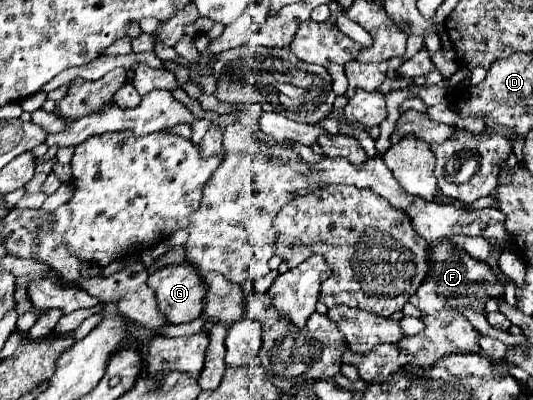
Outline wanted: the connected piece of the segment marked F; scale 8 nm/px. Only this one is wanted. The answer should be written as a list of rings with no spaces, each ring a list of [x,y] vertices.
[[[443,243],[435,249],[431,249],[429,253],[429,263],[431,263],[431,271],[425,279],[425,283],[419,287],[419,291],[409,299],[415,307],[419,307],[425,313],[425,331],[413,337],[405,337],[401,339],[399,347],[405,349],[407,353],[411,353],[415,357],[415,361],[411,367],[429,367],[433,365],[435,359],[445,357],[449,353],[479,353],[479,337],[481,333],[459,313],[455,311],[455,307],[473,307],[477,311],[483,313],[485,303],[489,301],[489,297],[493,295],[501,295],[503,293],[503,285],[495,279],[493,269],[483,263],[473,259],[471,255],[459,251],[455,245],[451,243]]]

